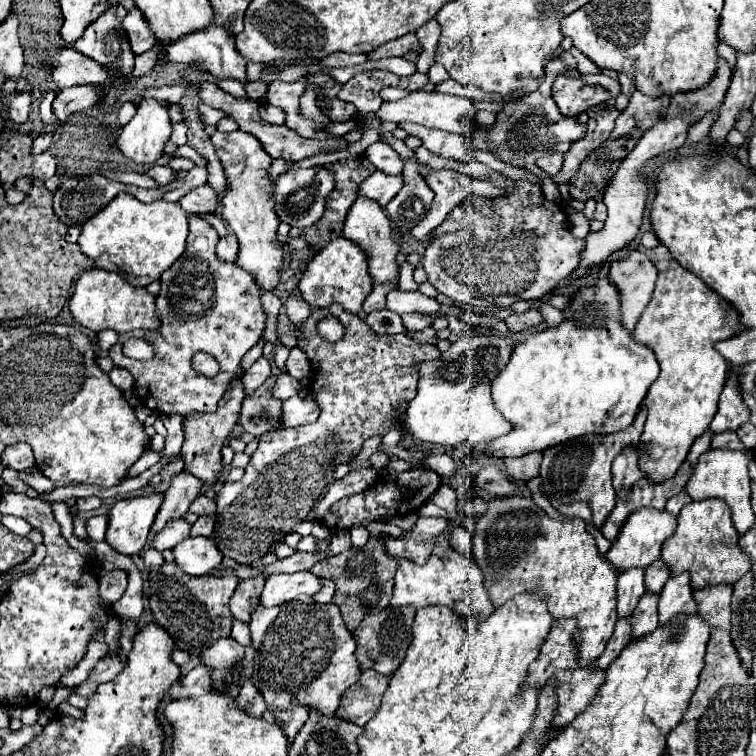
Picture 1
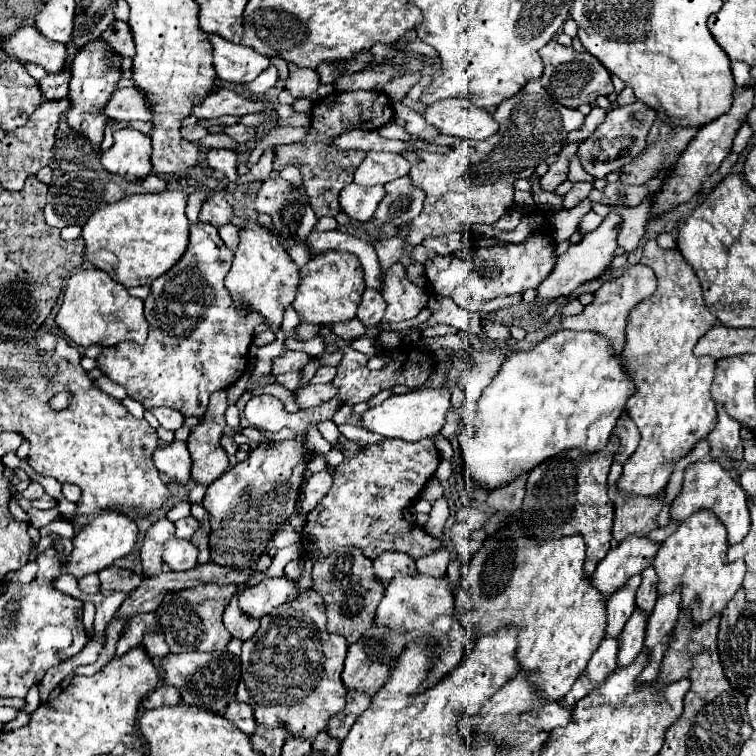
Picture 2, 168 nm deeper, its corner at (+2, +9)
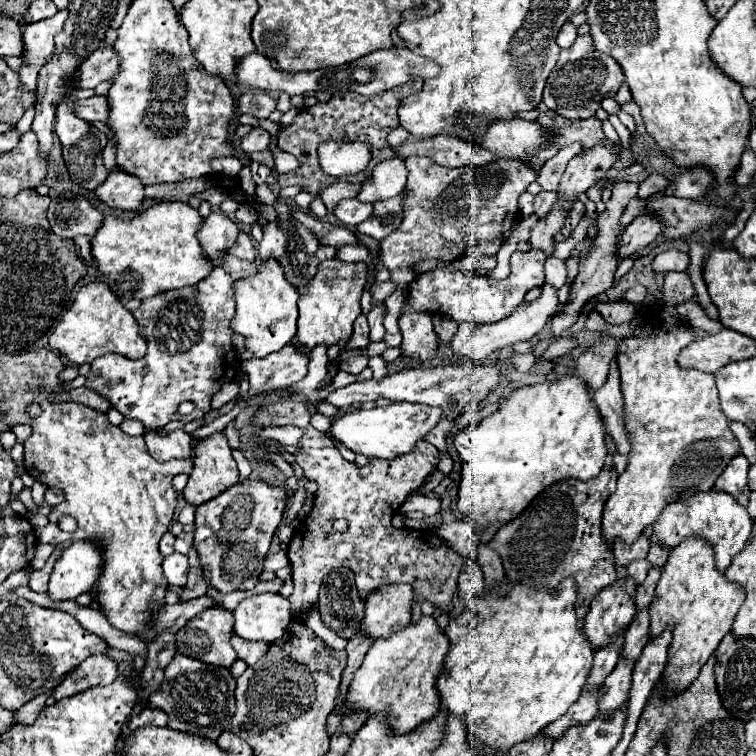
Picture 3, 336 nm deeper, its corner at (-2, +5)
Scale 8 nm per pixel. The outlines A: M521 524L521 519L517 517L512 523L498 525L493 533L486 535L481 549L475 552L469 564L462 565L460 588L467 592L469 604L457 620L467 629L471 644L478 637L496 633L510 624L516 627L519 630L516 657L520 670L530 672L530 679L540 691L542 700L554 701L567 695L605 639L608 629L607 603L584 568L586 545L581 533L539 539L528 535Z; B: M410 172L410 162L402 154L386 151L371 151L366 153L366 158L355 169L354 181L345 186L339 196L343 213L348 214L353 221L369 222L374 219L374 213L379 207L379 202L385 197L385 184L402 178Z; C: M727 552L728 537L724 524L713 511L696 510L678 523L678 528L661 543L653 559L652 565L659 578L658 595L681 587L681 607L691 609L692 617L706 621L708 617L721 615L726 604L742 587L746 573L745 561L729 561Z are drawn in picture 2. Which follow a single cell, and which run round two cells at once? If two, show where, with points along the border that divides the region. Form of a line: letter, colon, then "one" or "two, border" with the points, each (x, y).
A: one
B: two, border (354, 180), (362, 185), (374, 185), (377, 183), (383, 185)
C: one

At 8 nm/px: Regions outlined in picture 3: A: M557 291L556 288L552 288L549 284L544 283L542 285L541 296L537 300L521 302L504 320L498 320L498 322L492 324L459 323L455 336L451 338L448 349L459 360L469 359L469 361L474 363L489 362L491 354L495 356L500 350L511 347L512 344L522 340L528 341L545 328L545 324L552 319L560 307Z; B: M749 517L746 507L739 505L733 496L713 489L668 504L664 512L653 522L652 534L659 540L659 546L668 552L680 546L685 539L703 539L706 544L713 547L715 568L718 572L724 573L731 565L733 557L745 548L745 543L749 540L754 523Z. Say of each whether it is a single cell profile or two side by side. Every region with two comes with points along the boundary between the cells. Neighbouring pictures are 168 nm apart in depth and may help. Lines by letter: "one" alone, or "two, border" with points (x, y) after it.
A: one
B: one

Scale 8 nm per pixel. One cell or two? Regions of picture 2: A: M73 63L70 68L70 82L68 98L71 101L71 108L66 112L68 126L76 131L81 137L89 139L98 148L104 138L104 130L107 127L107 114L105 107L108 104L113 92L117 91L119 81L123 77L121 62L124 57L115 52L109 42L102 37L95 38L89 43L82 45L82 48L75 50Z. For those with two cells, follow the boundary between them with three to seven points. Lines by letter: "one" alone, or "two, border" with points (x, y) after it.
A: one

